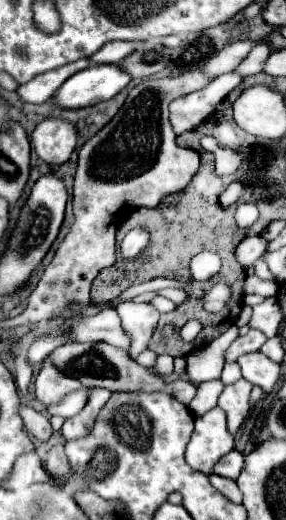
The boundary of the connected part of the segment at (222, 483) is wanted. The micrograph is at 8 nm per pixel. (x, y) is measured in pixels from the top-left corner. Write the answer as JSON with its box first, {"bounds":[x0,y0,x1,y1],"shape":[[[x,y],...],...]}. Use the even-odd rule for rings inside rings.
{"bounds":[210,475,242,503],"shape":[[[210,475],[210,483],[216,491],[220,491],[228,501],[232,503],[242,503],[242,493],[240,489],[236,487],[236,483],[232,479],[226,479],[226,477],[220,477],[220,475]]]}

